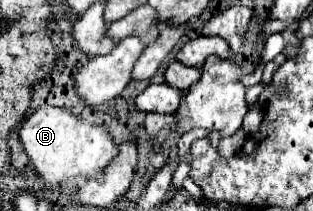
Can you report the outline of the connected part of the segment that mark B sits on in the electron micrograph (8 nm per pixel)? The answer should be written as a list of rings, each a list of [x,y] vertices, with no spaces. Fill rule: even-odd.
[[[41,106],[21,128],[19,142],[29,156],[35,172],[49,184],[61,184],[71,178],[99,178],[107,164],[117,156],[117,146],[101,126],[83,122],[79,116],[53,106]]]

